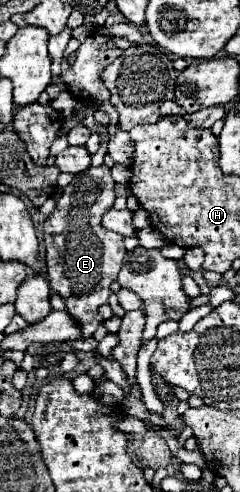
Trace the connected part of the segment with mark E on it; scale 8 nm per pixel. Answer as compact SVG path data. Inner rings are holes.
M89 166L85 172L79 172L73 176L73 182L65 186L61 198L57 200L55 212L45 220L45 248L47 248L47 274L49 274L49 284L51 288L65 298L67 302L67 312L83 326L83 336L89 338L97 326L103 322L103 318L97 314L97 308L105 304L111 296L111 282L117 280L117 274L121 270L123 258L127 254L123 246L123 236L109 232L101 226L101 216L107 208L113 206L115 200L115 182L111 178L111 170L103 166Z

